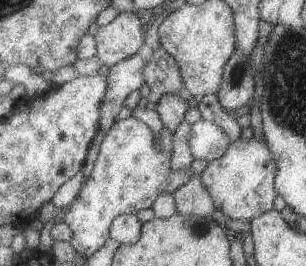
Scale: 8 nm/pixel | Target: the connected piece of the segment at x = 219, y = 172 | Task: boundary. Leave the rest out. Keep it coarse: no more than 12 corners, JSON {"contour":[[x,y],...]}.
{"contour":[[239,139],[202,180],[217,210],[253,221],[275,207],[278,163]]}

